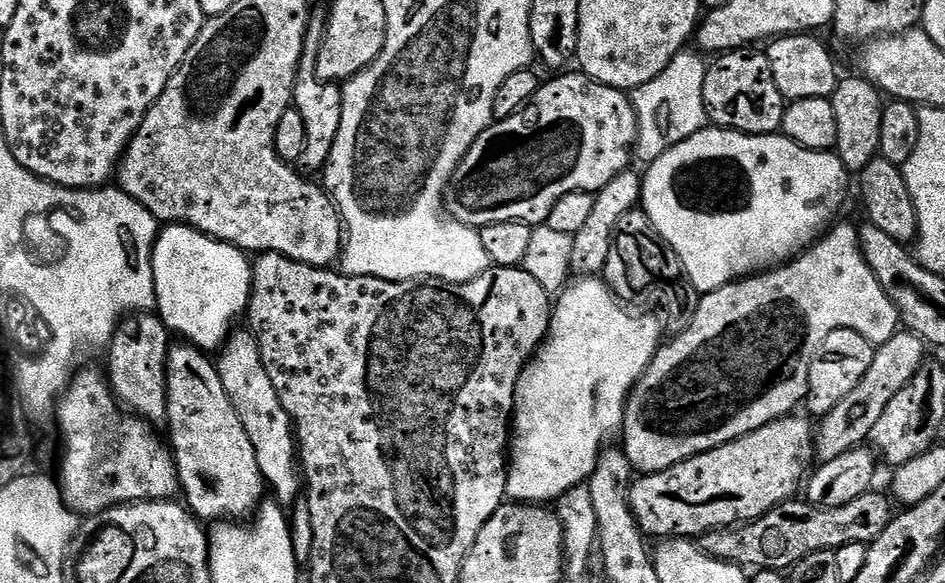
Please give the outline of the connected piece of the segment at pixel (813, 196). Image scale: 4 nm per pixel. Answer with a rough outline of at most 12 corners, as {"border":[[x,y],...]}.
{"border":[[706,126],[643,173],[700,294],[781,267],[837,219],[848,169]]}

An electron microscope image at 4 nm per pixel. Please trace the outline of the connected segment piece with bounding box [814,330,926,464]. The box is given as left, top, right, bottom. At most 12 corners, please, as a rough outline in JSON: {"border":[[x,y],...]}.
{"border":[[907,330],[879,345],[866,378],[822,417],[820,464],[861,447],[926,363]]}

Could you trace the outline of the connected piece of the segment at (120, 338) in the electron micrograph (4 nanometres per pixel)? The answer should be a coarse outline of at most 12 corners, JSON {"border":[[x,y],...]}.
{"border":[[121,320],[106,349],[112,395],[153,426],[168,418],[169,328]]}

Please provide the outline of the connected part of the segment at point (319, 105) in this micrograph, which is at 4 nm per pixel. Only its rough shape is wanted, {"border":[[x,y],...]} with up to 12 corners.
{"border":[[325,17],[308,21],[294,106],[306,121],[299,167],[319,173],[342,126],[341,89],[316,76]]}

